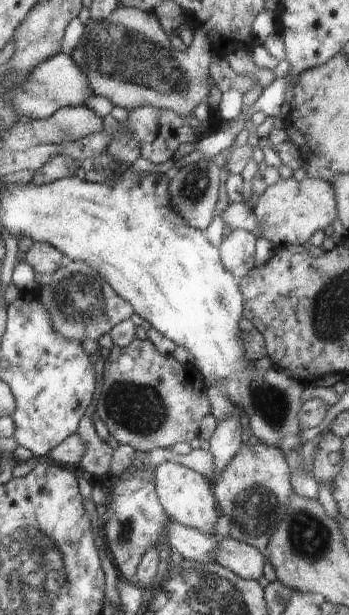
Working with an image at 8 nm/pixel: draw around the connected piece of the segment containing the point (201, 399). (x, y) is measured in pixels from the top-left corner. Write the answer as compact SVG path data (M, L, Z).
M136 338L129 347L112 346L111 354L105 359L102 368L103 387L99 397L96 415L99 416L111 437L119 445L129 445L139 452L166 449L176 443L191 444L197 437L199 425L211 411L209 399L203 391L203 379L199 371L191 365L181 365L171 355L161 355L151 341Z

